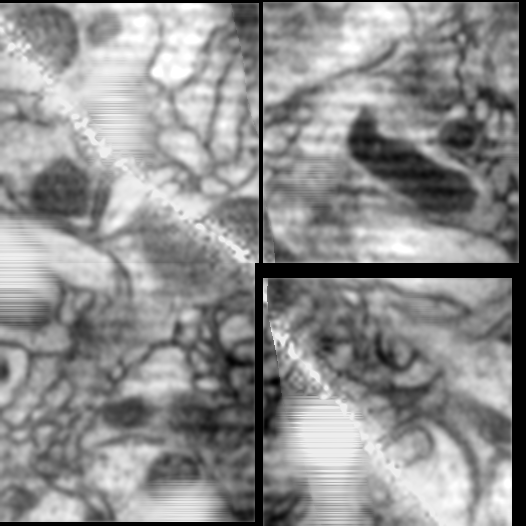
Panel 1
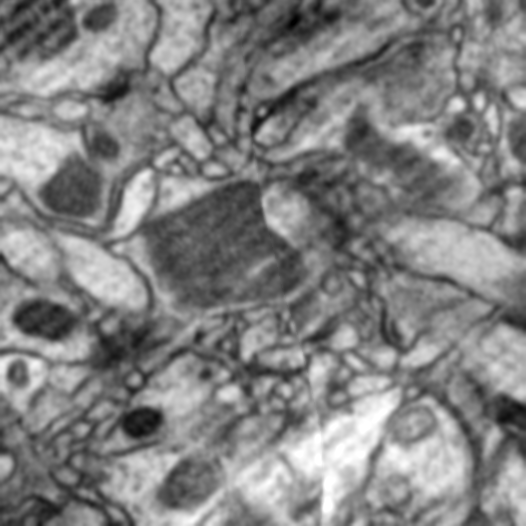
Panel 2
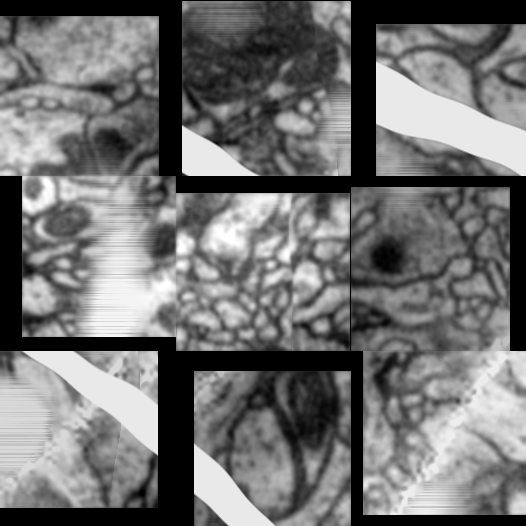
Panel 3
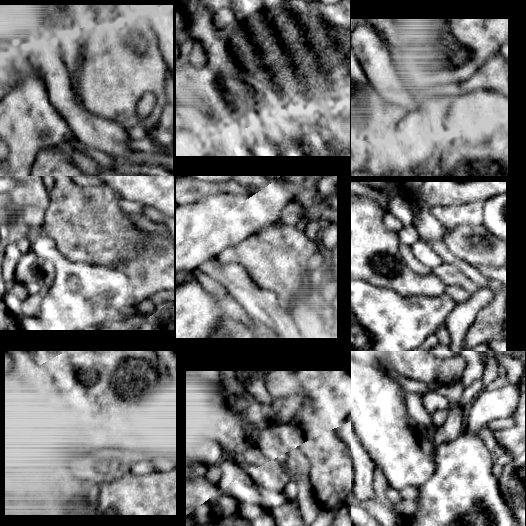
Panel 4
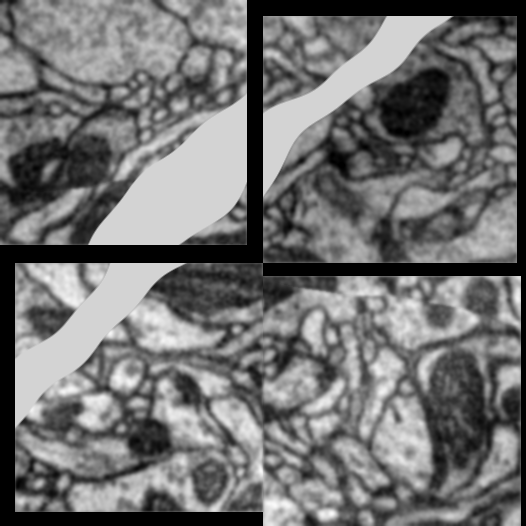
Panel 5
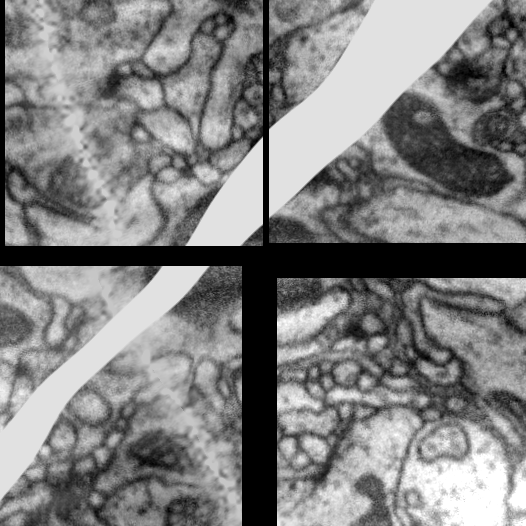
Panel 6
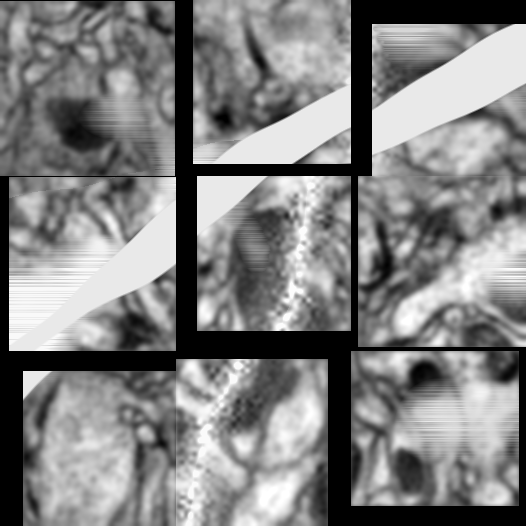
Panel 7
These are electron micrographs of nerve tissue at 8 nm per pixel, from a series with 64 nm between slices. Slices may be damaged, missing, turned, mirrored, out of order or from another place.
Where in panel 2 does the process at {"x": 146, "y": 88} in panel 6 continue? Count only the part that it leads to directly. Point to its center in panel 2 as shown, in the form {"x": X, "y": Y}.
{"x": 164, "y": 99}

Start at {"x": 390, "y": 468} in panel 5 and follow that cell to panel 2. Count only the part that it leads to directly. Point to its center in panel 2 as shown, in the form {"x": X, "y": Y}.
{"x": 439, "y": 468}

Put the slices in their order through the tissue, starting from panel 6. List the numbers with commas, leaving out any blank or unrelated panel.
6, 1, 2, 4, 3, 7, 5

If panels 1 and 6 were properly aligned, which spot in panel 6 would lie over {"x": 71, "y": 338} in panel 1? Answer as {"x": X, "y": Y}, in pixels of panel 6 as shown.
{"x": 58, "y": 355}

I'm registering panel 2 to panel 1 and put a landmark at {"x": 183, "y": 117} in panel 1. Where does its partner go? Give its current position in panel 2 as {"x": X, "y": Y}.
{"x": 182, "y": 102}

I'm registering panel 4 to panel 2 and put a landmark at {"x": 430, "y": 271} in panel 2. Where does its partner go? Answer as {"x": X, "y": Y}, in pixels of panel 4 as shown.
{"x": 263, "y": 229}

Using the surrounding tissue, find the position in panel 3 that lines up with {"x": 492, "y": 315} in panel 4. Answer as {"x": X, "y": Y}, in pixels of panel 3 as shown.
{"x": 56, "y": 290}

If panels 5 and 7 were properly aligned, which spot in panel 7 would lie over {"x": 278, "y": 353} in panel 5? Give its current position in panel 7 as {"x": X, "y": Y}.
{"x": 333, "y": 234}

